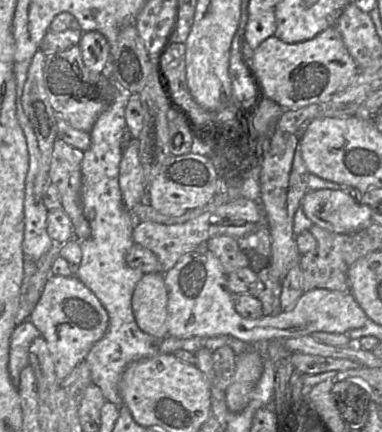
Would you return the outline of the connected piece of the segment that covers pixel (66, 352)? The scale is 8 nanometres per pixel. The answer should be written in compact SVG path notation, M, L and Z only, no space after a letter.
M51 275L28 321L45 339L54 362L56 378L61 385L71 371L85 361L93 345L104 336L109 317L99 299L76 276Z

